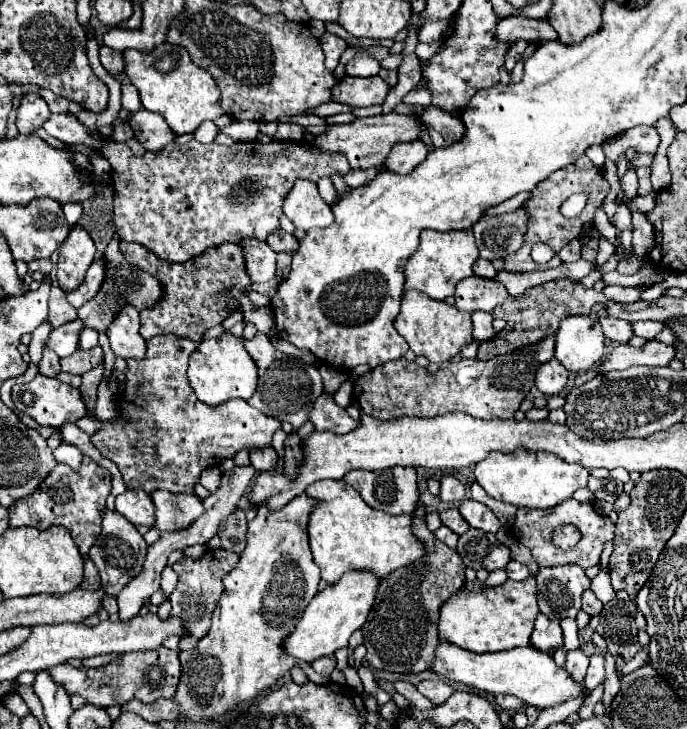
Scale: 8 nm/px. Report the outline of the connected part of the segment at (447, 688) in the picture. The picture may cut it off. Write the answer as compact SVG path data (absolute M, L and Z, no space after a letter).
M422 680L422 682L418 682L418 690L422 690L422 694L432 704L446 702L446 698L450 698L450 694L454 692L454 688L444 680Z

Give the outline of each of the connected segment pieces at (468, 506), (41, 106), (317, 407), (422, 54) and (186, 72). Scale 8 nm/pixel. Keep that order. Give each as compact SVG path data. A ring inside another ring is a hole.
M464 500L464 502L460 502L458 510L460 510L460 514L464 516L464 520L472 528L496 534L496 530L502 526L490 508L484 506L484 504L480 504L480 502L476 502L476 500Z
M32 92L24 94L22 104L18 108L18 118L16 118L16 128L20 134L32 134L36 128L42 128L44 122L50 118L50 108L48 104L40 98L34 96Z
M322 392L314 402L308 420L314 424L314 430L328 430L334 434L348 434L358 426L358 422L350 418L348 412L340 408L328 392Z
M433 41L430 44L419 42L415 53L419 59L428 60L443 48L443 42Z
M164 42L162 46L156 46L150 54L126 50L124 60L124 72L138 88L142 106L150 112L162 114L174 134L190 134L204 120L214 120L224 114L220 106L220 88L216 88L216 80L206 70L192 64L188 50L184 50L182 46Z

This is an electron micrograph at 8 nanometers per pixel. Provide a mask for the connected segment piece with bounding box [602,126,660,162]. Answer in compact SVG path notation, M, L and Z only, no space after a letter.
M638 126L638 128L626 130L624 134L618 134L616 138L602 144L606 158L610 158L614 162L628 148L642 152L642 154L656 154L658 146L660 146L660 136L654 126Z

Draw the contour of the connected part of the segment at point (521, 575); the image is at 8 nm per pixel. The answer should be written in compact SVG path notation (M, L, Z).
M512 560L512 562L508 564L506 574L508 574L508 578L510 578L510 580L524 580L524 578L532 576L532 574L530 574L530 570L528 570L524 564L516 562L516 560Z

